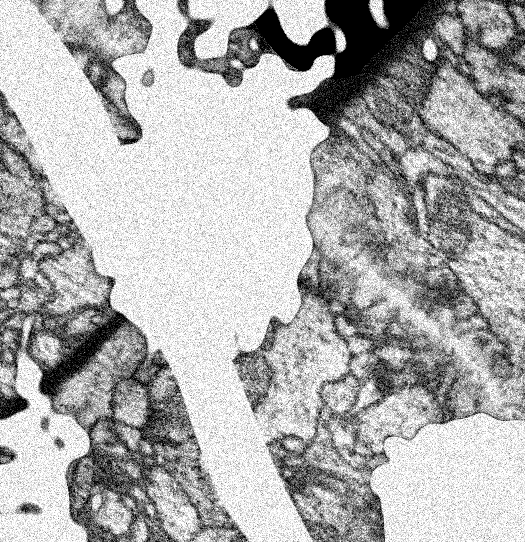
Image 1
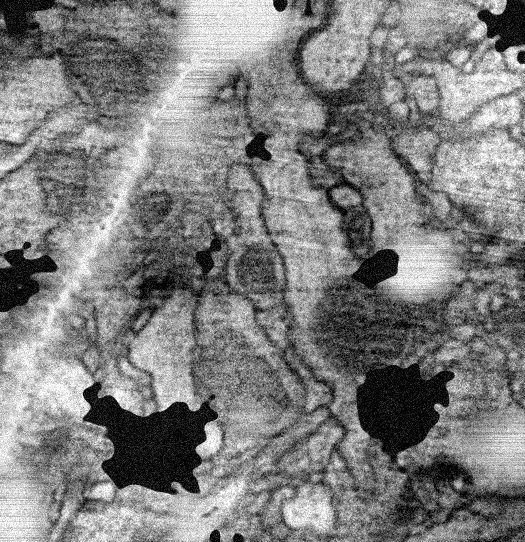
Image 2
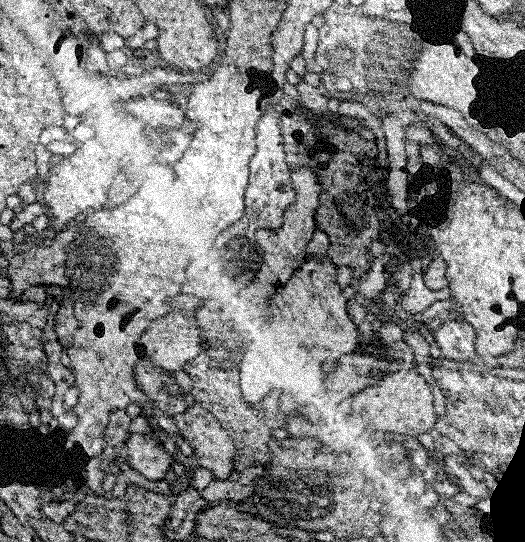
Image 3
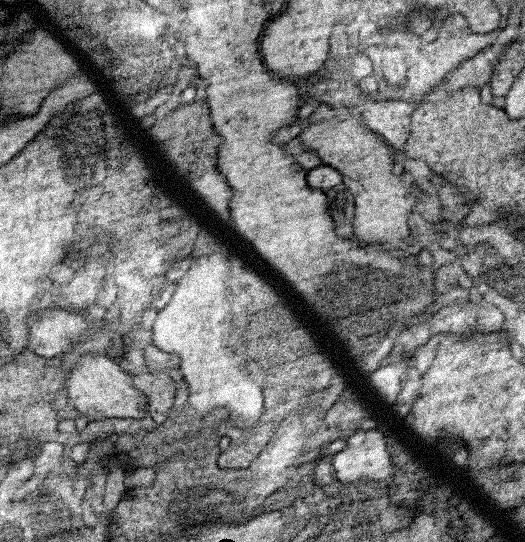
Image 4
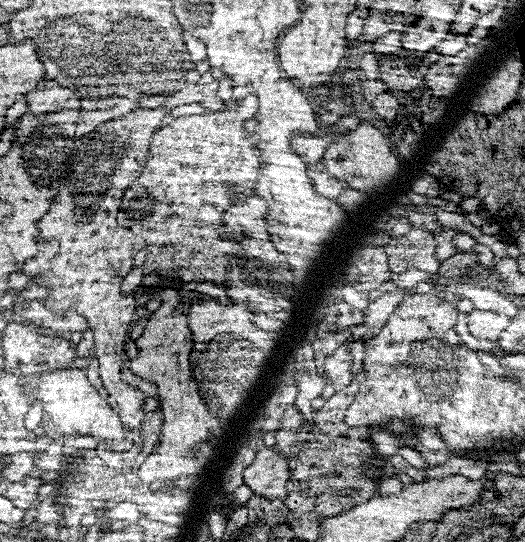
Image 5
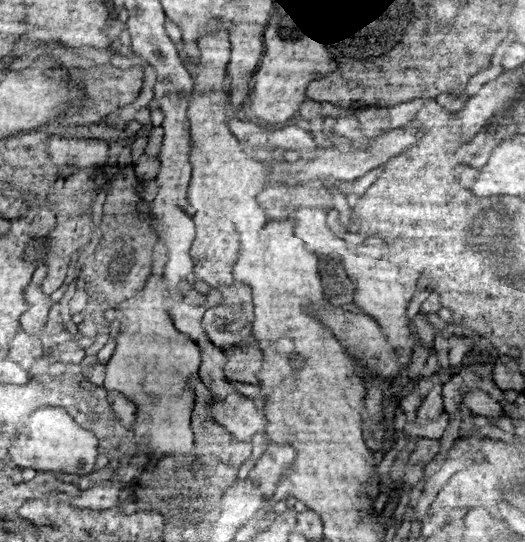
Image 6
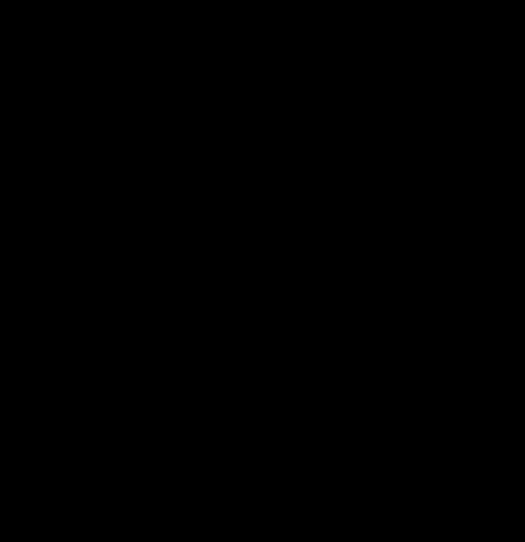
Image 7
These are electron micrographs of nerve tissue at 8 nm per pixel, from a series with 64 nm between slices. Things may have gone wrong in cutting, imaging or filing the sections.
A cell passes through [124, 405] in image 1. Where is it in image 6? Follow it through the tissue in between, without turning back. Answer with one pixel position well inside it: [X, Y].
[239, 414]

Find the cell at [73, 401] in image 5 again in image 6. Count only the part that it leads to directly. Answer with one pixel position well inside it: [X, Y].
[53, 442]

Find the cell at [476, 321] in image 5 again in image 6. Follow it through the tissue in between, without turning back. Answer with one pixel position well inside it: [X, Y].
[481, 403]

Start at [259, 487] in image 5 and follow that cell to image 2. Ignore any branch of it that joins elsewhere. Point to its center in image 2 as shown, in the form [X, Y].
[312, 509]

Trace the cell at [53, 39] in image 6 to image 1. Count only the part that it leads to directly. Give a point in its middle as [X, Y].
[450, 29]

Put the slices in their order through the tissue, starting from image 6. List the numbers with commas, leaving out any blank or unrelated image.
6, 3, 1, 4, 2, 5

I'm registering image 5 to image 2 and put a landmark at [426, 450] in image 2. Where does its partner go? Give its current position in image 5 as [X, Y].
[381, 401]

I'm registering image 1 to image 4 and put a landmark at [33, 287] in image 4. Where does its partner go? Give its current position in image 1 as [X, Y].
[508, 331]

